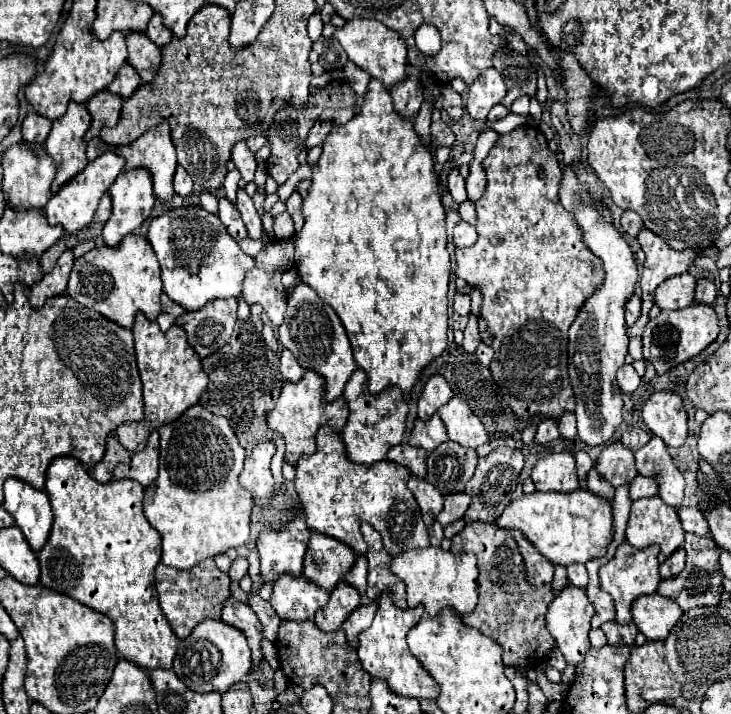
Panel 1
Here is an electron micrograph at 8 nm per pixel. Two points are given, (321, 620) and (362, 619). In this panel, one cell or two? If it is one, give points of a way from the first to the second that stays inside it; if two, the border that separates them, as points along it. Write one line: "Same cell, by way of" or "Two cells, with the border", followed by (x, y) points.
Two cells, with the border (342, 627), (348, 616), (354, 610), (357, 610), (358, 606), (363, 604)

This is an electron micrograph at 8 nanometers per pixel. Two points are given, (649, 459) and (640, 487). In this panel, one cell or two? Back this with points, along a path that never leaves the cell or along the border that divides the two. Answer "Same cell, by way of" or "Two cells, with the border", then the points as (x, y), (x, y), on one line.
Two cells, with the border (639, 475), (641, 475), (641, 477), (653, 479), (653, 481), (657, 483), (657, 495)

